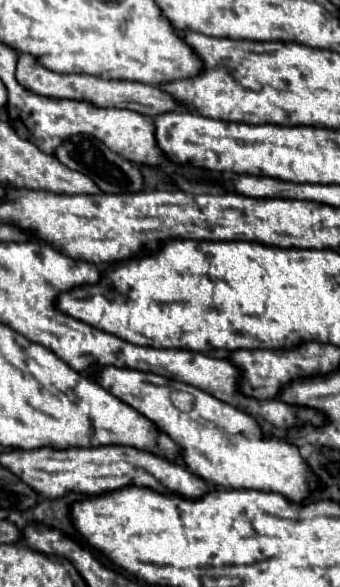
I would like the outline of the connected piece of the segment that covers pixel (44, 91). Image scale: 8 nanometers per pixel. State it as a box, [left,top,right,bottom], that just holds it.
[17,54,181,116]

